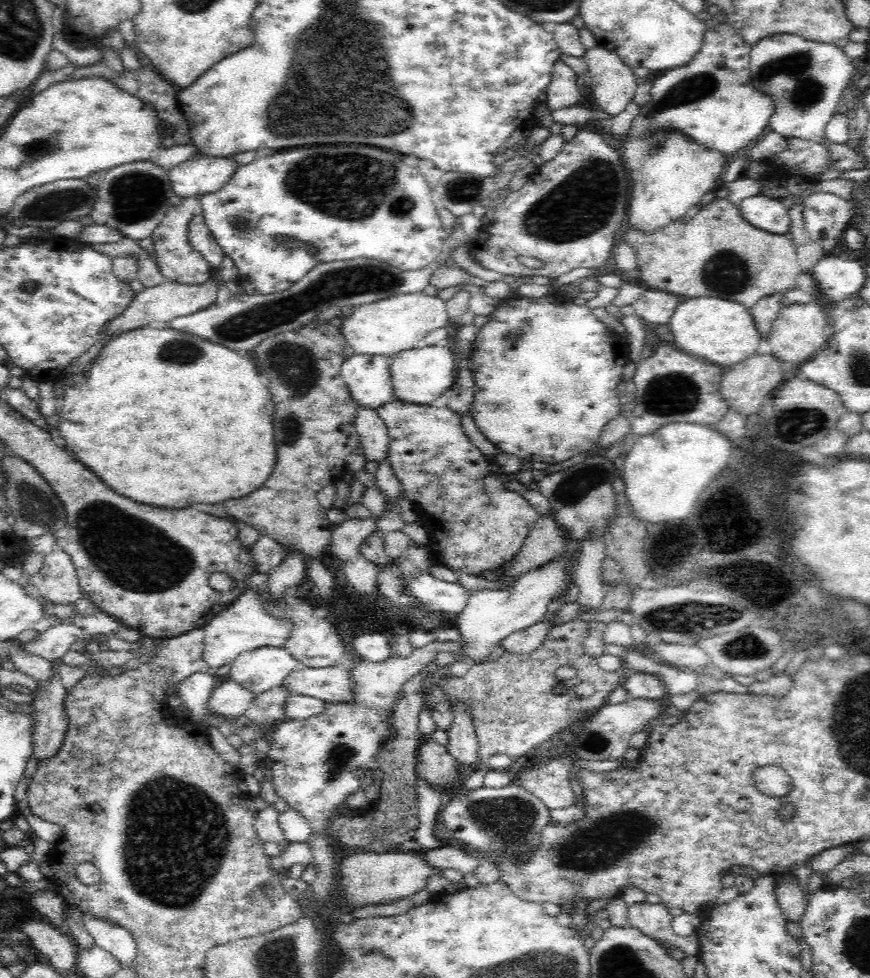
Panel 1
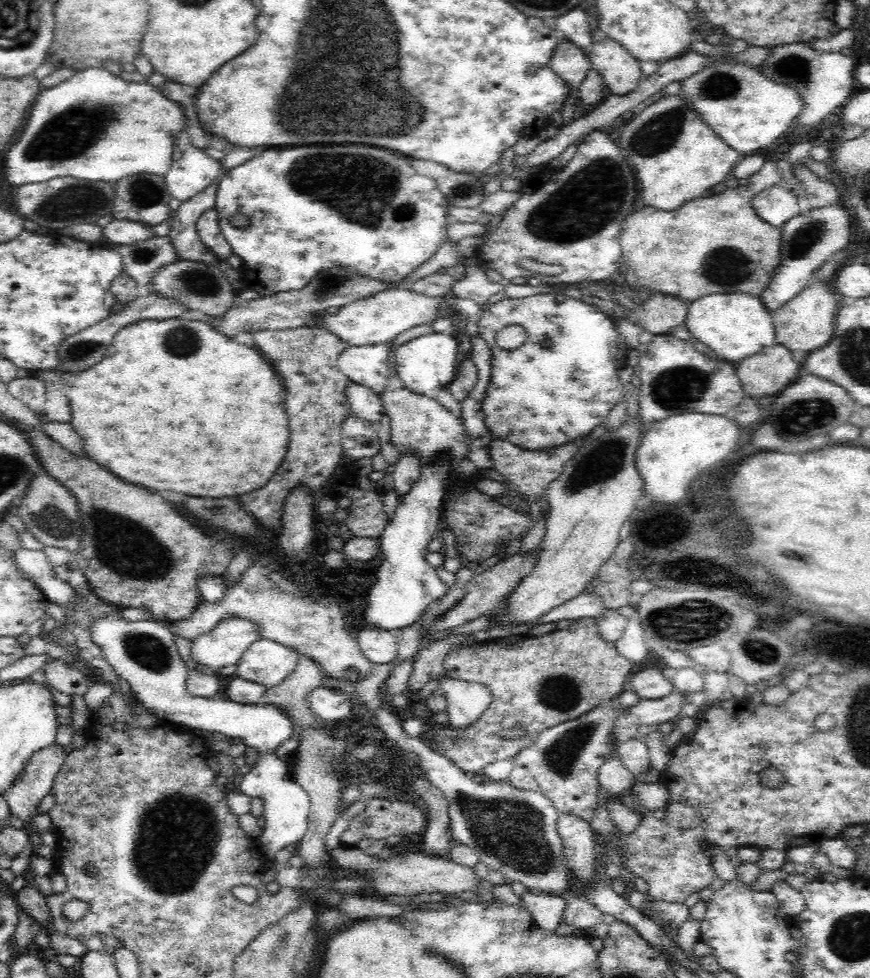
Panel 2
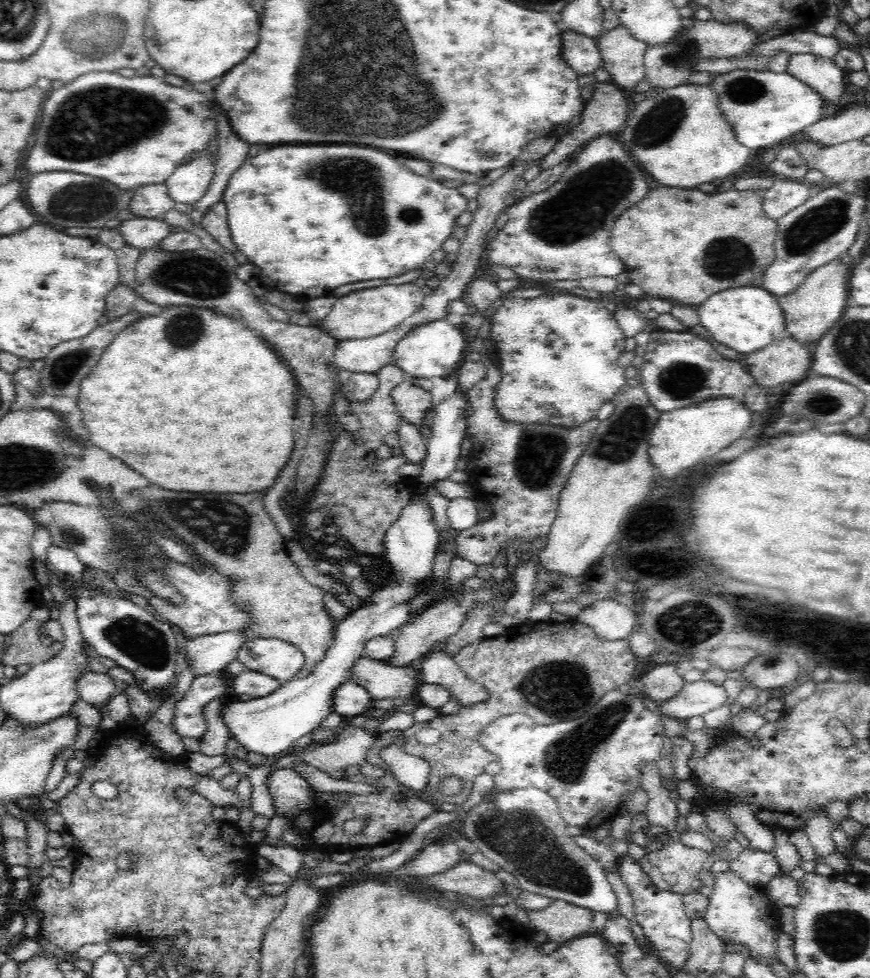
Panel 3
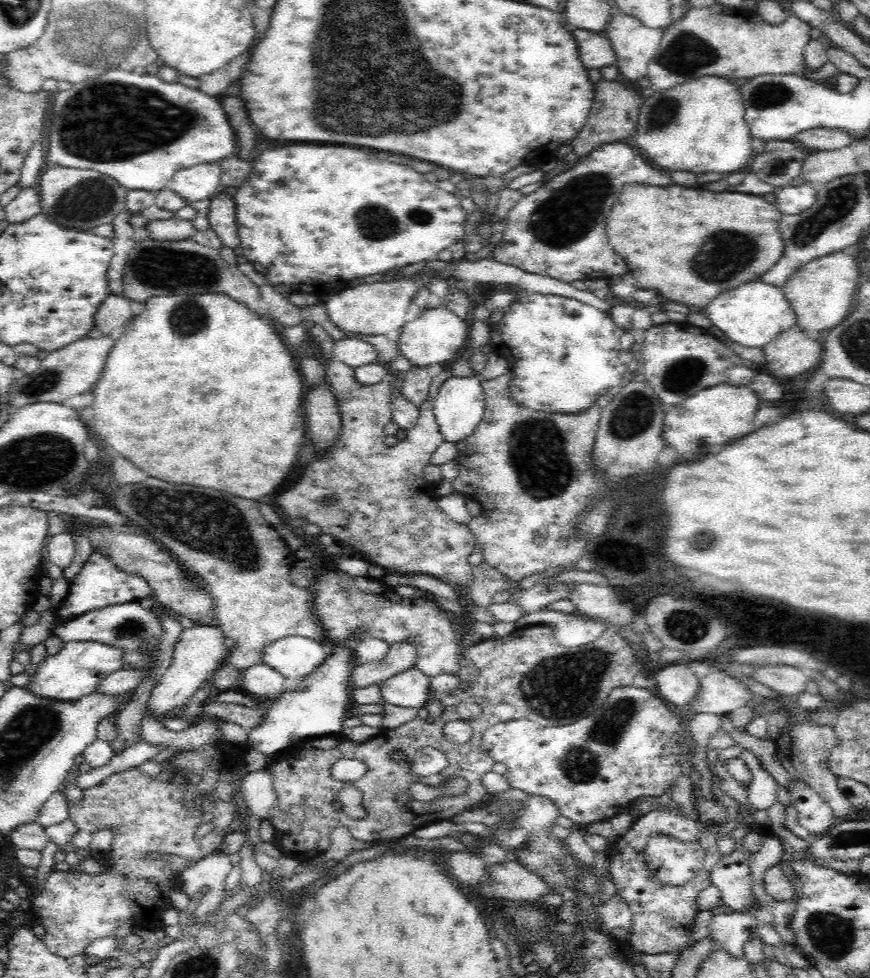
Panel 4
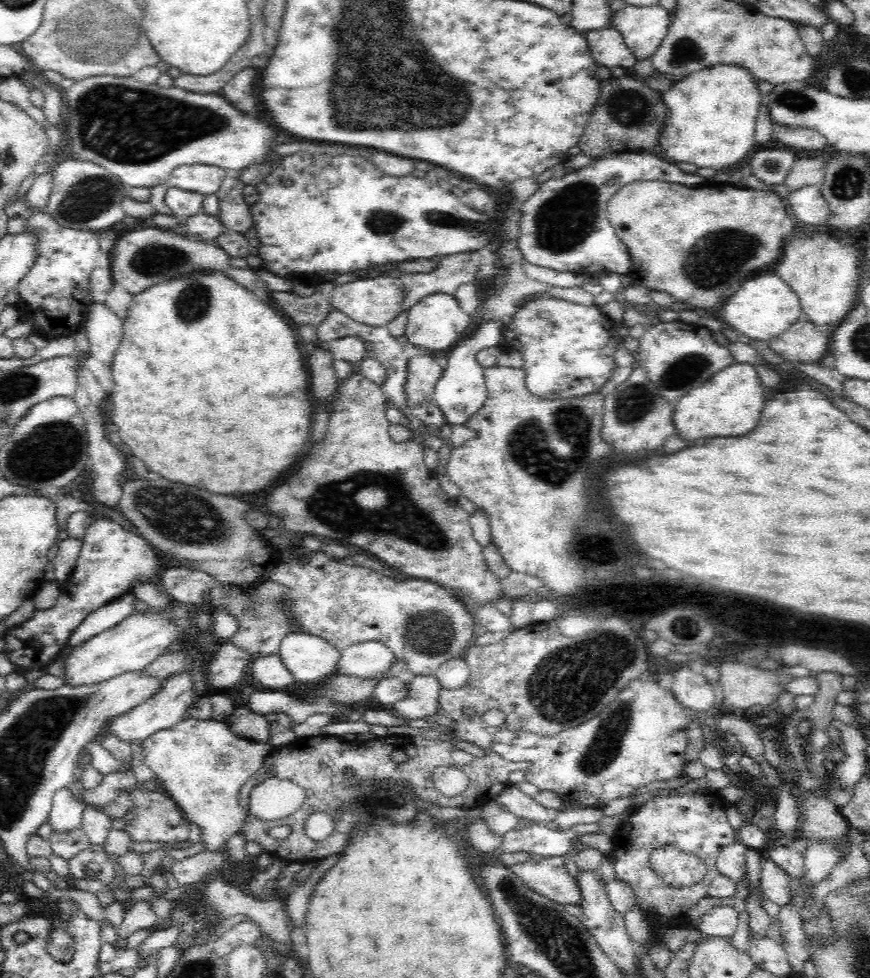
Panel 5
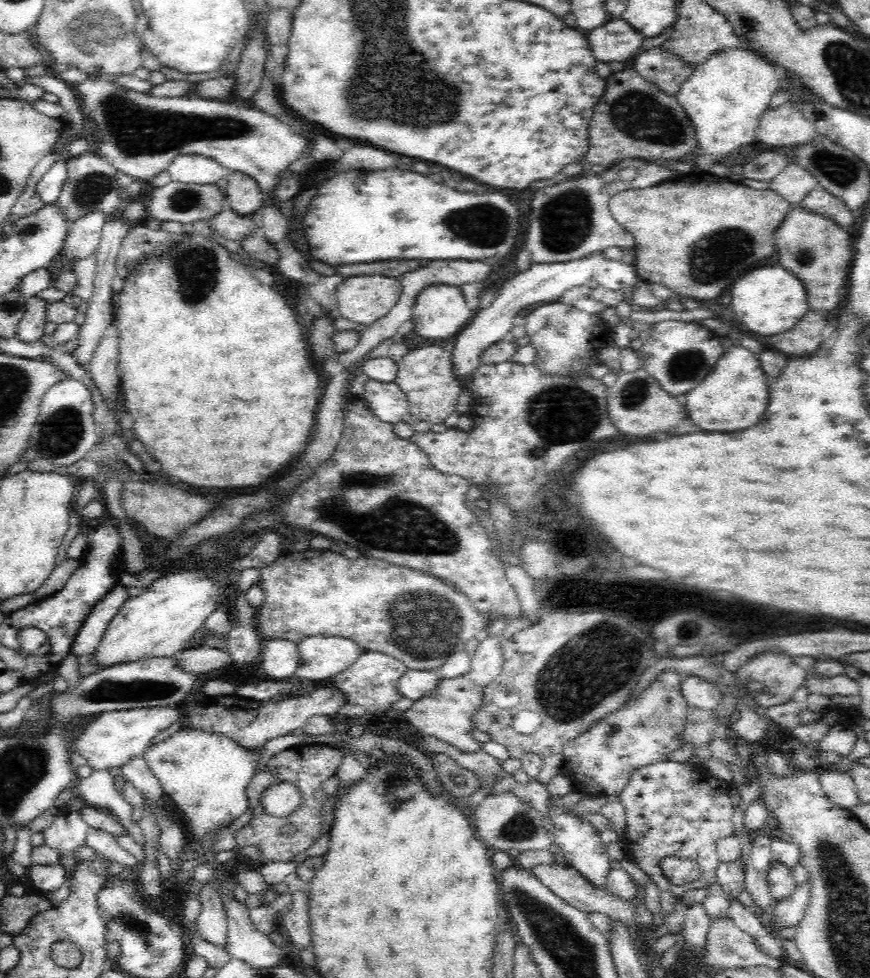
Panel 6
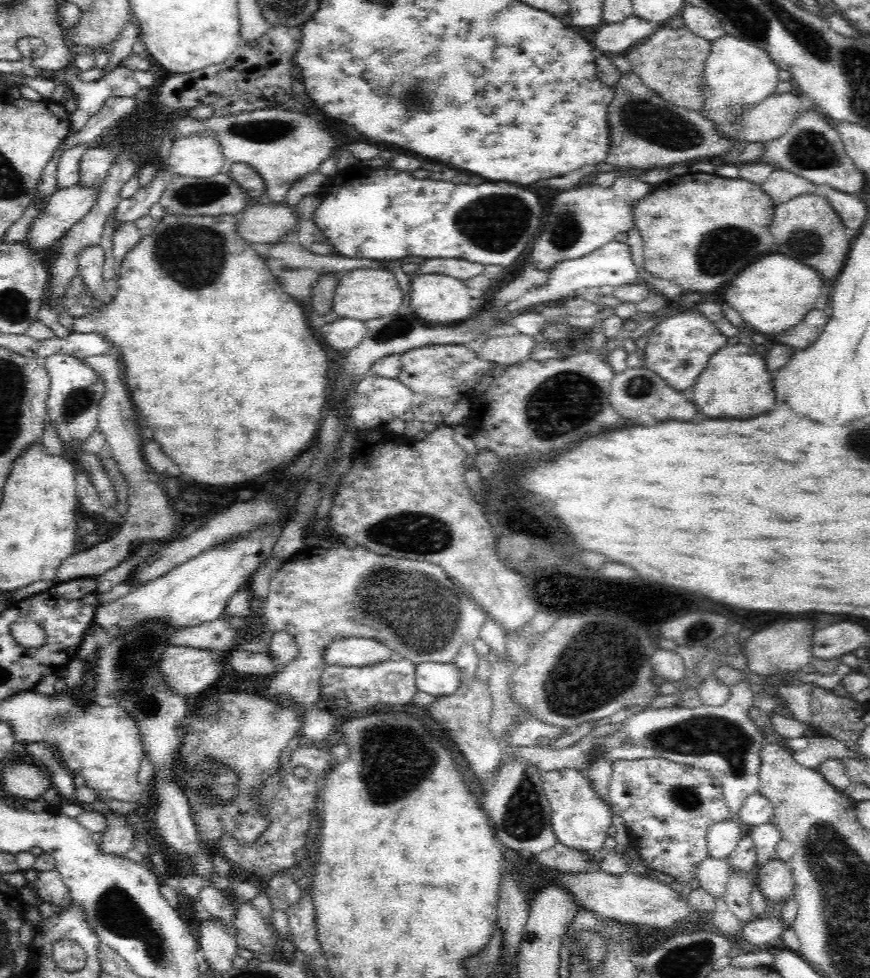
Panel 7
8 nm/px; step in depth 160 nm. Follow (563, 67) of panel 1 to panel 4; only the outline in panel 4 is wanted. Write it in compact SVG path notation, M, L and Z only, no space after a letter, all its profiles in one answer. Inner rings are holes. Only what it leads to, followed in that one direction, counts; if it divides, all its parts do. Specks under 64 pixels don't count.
M568 26L578 43L578 55L587 70L603 66L610 66L616 62L614 47L610 45L608 37L603 33Z

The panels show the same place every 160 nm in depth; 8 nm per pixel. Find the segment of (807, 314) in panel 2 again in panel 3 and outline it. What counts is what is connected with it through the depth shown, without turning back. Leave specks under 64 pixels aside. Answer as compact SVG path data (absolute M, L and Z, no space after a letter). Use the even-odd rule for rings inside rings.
M834 259L813 270L794 292L786 294L786 297L777 298L784 313L787 336L807 344L820 340L828 329L838 322L847 307L851 268L852 265L842 262L842 259Z

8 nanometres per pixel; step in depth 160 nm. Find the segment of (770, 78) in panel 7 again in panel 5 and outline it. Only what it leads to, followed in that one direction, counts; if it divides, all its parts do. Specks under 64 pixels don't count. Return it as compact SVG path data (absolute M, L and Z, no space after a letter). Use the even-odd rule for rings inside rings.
M715 64L693 72L676 82L670 90L662 91L662 101L668 109L666 126L660 134L660 146L664 159L670 163L690 163L699 168L724 170L742 160L756 144L756 120L760 110L761 94L758 78L750 75L750 69L735 64Z

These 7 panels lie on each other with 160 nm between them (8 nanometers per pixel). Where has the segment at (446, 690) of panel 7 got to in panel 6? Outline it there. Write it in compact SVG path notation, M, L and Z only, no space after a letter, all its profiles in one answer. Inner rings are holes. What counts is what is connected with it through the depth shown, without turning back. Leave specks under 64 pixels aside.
M408 670L402 678L396 682L396 692L402 698L408 698L413 702L432 694L440 680L440 670Z

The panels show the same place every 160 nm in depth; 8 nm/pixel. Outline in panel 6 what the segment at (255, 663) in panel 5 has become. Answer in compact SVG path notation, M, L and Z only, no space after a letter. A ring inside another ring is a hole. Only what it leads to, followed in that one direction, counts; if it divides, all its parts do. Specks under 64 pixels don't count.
M282 638L267 641L258 662L268 679L294 679L299 666L299 644Z

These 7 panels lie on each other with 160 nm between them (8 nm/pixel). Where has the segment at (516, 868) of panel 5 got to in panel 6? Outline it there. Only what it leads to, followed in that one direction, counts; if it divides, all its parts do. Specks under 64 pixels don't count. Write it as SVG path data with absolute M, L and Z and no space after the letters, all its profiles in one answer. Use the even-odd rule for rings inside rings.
M559 861L554 864L540 864L540 866L534 866L530 869L530 872L534 873L534 876L538 877L538 880L544 884L544 886L550 888L555 895L562 898L562 900L570 906L574 906L577 910L582 910L584 913L601 913L613 918L613 920L621 920L629 926L635 923L634 921L634 900L626 901L618 895L614 895L609 889L600 889L590 882L588 878L584 877L582 873L579 873L573 866Z

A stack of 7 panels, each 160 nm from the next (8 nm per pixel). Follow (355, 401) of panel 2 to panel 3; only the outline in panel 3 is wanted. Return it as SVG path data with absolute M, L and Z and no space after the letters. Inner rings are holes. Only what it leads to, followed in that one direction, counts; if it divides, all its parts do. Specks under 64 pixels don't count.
M340 369L338 374L340 389L348 402L370 400L379 387L377 373L363 373Z

